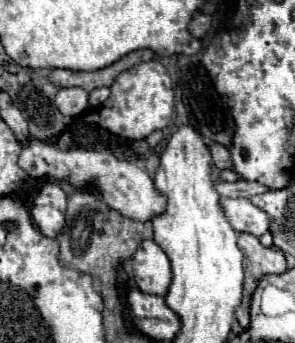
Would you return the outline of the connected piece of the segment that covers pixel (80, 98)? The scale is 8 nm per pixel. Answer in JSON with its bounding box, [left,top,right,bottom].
[55,87,89,115]

